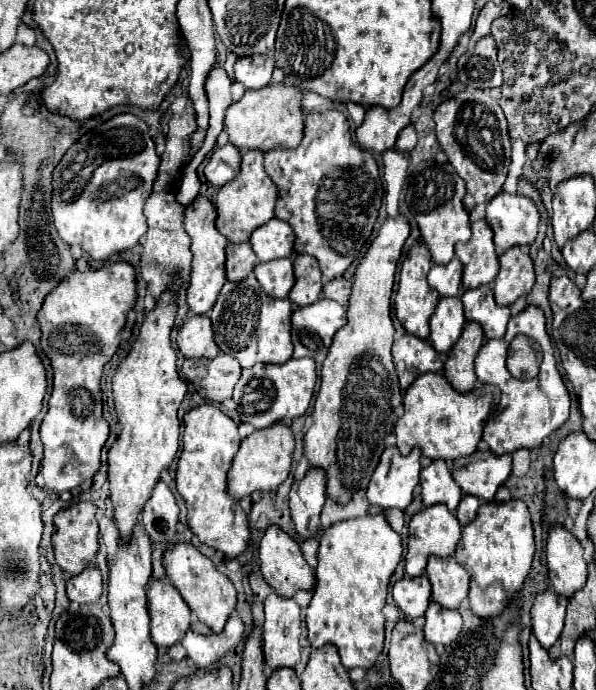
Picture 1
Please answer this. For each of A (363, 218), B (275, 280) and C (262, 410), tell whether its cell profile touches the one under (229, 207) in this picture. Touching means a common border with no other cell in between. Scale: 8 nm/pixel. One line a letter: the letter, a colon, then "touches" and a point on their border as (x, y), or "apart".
A: touches (272, 181)
B: apart
C: apart

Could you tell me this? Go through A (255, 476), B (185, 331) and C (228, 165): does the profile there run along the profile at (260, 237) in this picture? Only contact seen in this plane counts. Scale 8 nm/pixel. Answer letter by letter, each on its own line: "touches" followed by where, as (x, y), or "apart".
A: apart
B: apart
C: apart

